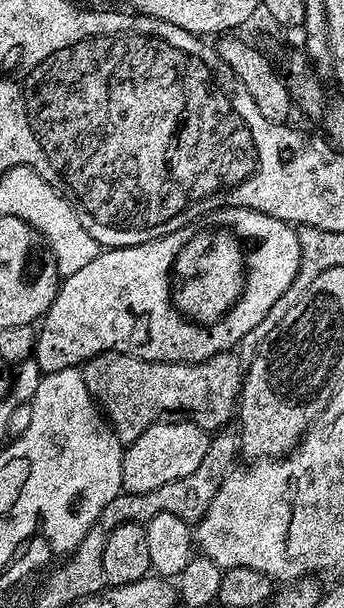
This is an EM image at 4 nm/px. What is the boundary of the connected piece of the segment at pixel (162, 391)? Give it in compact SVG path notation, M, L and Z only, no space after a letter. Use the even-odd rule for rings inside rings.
M233 350L194 364L146 360L126 352L101 352L86 360L80 369L87 390L125 446L151 425L170 419L171 414L206 430L224 429L232 416L234 419L241 398L243 360Z

